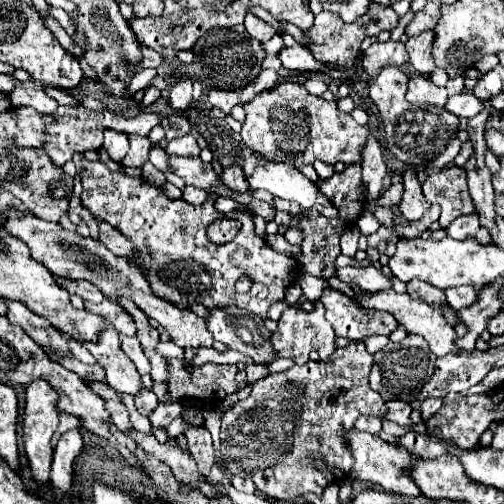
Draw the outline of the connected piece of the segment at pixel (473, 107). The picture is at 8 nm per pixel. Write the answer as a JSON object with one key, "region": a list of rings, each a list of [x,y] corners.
{"region":[[[472,93],[452,95],[452,97],[446,101],[446,105],[444,105],[446,111],[454,113],[456,117],[466,117],[466,119],[474,117],[476,113],[480,113],[480,107],[482,107],[482,101],[480,101],[476,95],[472,95]]]}

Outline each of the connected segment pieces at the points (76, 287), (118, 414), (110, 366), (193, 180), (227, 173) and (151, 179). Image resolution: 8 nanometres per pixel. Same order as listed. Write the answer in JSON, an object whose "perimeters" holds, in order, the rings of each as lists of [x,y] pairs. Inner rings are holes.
{"perimeters":[[[[72,281],[72,291],[70,293],[82,297],[84,301],[92,301],[92,303],[100,303],[104,299],[102,291],[88,281]]],[[[90,383],[88,387],[90,387],[98,397],[104,399],[106,409],[108,409],[108,413],[110,413],[110,417],[112,417],[112,423],[114,423],[120,431],[128,431],[128,429],[132,427],[132,425],[130,425],[130,419],[128,419],[128,409],[126,409],[124,403],[120,401],[118,393],[112,391],[112,389],[108,389],[104,383]]],[[[106,325],[100,331],[96,343],[82,343],[82,345],[96,357],[98,365],[106,371],[106,379],[110,387],[128,395],[140,393],[140,385],[142,385],[140,375],[134,363],[120,349],[120,339],[116,329],[112,329],[112,325]]],[[[170,155],[168,165],[174,171],[174,175],[182,177],[186,185],[202,187],[204,191],[218,187],[218,175],[214,173],[212,165],[205,163],[200,157],[178,157]]],[[[232,167],[232,169],[224,169],[222,183],[224,183],[230,191],[234,191],[234,193],[242,193],[242,195],[244,195],[244,193],[248,193],[248,191],[250,191],[248,183],[244,181],[242,171],[240,171],[240,169],[236,169],[236,167]]],[[[146,161],[146,163],[140,167],[140,171],[142,171],[142,179],[146,179],[150,185],[156,185],[156,187],[162,187],[162,185],[164,185],[164,175],[162,175],[162,171],[158,171],[150,161]]]]}

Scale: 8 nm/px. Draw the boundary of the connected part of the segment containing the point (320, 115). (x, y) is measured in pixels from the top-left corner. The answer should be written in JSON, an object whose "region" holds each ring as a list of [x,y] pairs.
{"region":[[[286,81],[274,89],[258,93],[250,103],[244,103],[246,121],[242,123],[242,141],[258,157],[272,157],[288,165],[312,163],[316,159],[334,165],[338,161],[350,165],[360,161],[360,151],[368,137],[368,127],[358,125],[348,113],[338,111],[334,101],[324,101],[310,95],[302,83]]]}

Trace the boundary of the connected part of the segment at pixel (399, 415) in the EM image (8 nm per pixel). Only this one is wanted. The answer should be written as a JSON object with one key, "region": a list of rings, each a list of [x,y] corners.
{"region":[[[388,401],[386,409],[388,409],[386,419],[396,421],[402,427],[412,425],[412,421],[410,421],[410,405],[406,401]]]}

